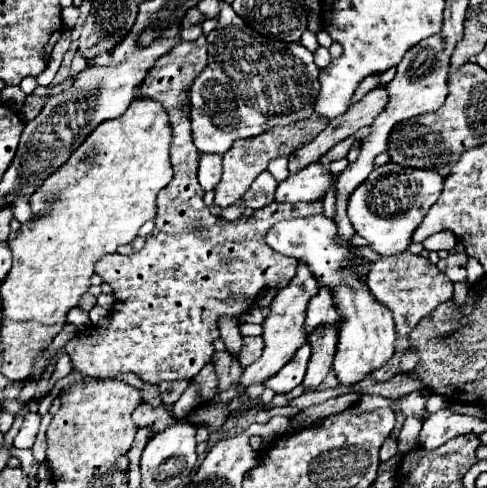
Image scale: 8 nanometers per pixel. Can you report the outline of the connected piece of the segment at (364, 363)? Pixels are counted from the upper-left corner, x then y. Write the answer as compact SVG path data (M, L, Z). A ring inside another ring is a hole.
M315 214L277 222L267 232L265 242L279 254L295 256L297 260L307 262L319 284L331 288L337 308L343 312L343 320L339 322L339 344L333 372L337 374L341 386L353 386L391 360L397 334L391 312L371 296L367 284L355 274L353 268L341 268L341 264L351 258L351 244L337 244L335 234L335 222L325 214Z

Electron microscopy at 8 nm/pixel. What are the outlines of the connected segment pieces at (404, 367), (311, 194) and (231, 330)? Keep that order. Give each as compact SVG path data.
M407 350L403 356L401 356L401 372L405 372L405 374L409 374L413 368L415 368L415 364L417 364L417 360L419 360L419 356L417 356L417 352L413 352L413 350Z
M315 162L281 182L275 192L275 202L319 202L331 188L331 172Z
M219 318L219 334L221 340L227 344L227 350L237 356L241 348L241 334L239 334L239 320L235 318Z

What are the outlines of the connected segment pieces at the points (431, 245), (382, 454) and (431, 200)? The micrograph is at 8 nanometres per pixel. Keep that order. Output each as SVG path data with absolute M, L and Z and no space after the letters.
M443 230L441 234L437 234L437 236L433 236L433 238L427 238L427 242L423 242L423 248L425 248L427 252L441 252L441 250L447 250L447 252L449 252L449 250L455 248L455 244L457 244L455 234Z
M389 437L381 446L379 451L379 458L381 462L387 461L389 458L397 454L398 444L397 439Z
M395 162L379 166L371 172L371 178L363 182L349 198L349 218L359 236L373 244L381 256L405 252L411 244L411 234L425 218L427 210L437 202L443 192L445 176L433 170L405 168Z

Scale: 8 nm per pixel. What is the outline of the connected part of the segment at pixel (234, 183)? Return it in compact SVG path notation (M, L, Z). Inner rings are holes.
M313 114L313 118L307 118L303 122L295 122L291 126L281 126L275 130L267 130L255 138L243 138L243 140L235 142L235 146L231 146L231 150L223 156L223 178L215 188L215 204L219 204L221 208L235 204L245 194L245 190L251 186L251 182L263 170L267 170L267 164L273 158L289 156L299 146L305 146L323 130L323 126L327 126L327 122L323 122L323 118L319 118L319 114Z

